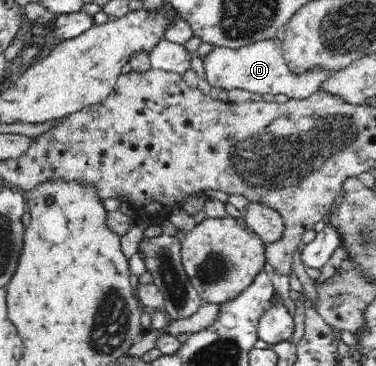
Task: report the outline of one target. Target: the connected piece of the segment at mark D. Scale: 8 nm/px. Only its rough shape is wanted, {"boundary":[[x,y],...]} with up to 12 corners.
{"boundary":[[282,42],[218,47],[203,58],[211,87],[307,99],[335,71],[293,73]]}

